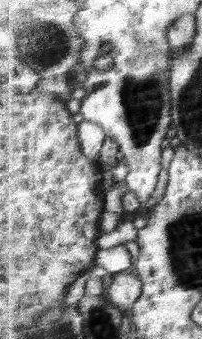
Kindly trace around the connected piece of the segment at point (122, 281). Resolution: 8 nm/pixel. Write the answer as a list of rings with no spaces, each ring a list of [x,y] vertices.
[[[130,269],[116,274],[105,294],[114,306],[128,311],[142,298],[144,290],[145,284],[142,282],[141,276]]]

